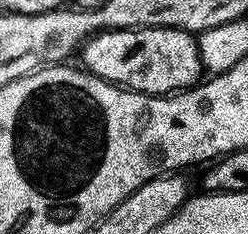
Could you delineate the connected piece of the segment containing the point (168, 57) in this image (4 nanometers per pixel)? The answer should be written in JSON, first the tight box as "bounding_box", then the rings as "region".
{"bounding_box":[81,28,205,96],"region":[[[134,28],[97,32],[82,45],[81,56],[82,52],[82,67],[91,75],[107,80],[110,84],[129,88],[132,92],[143,92],[146,96],[166,96],[193,88],[200,83],[205,72],[199,53],[198,39],[192,33],[183,32],[179,28]]]}

